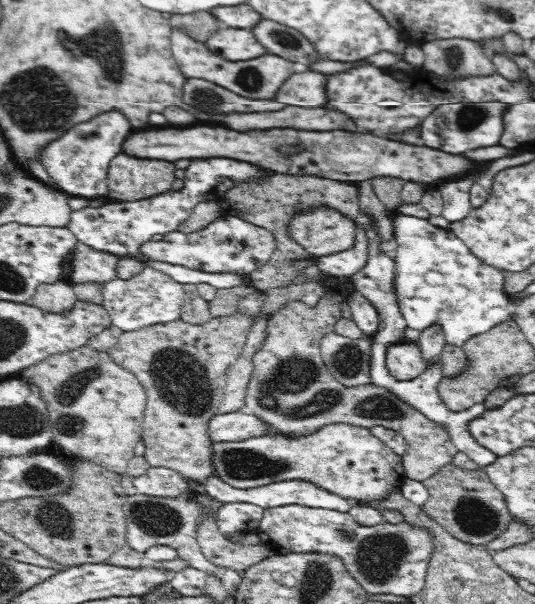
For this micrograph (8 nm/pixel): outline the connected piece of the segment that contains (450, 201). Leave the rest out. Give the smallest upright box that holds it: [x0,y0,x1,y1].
[439,175,477,223]

